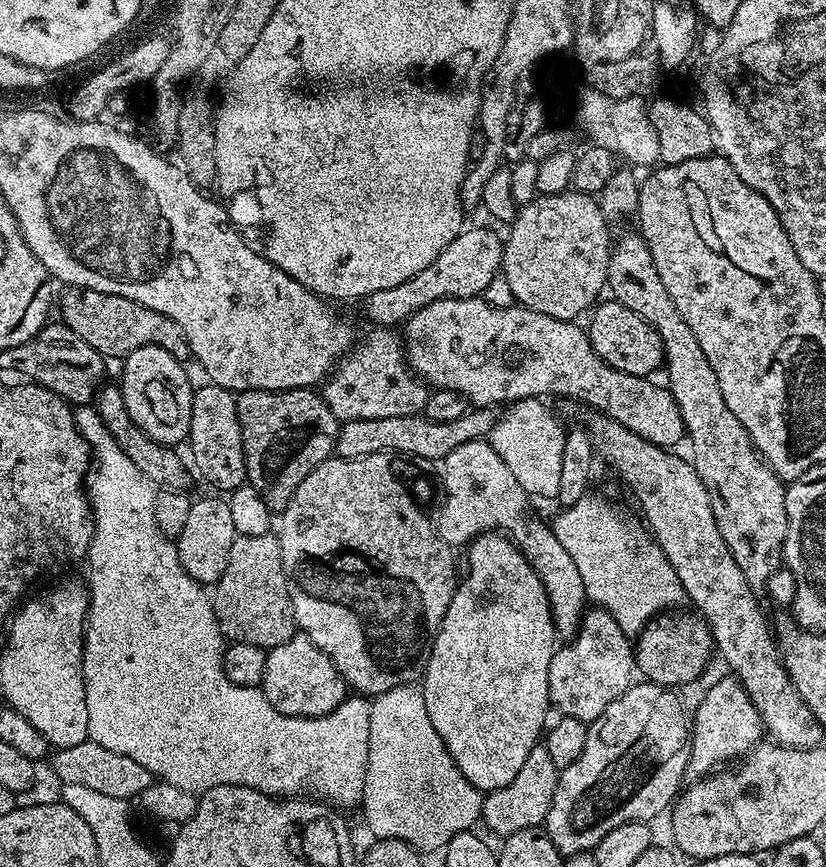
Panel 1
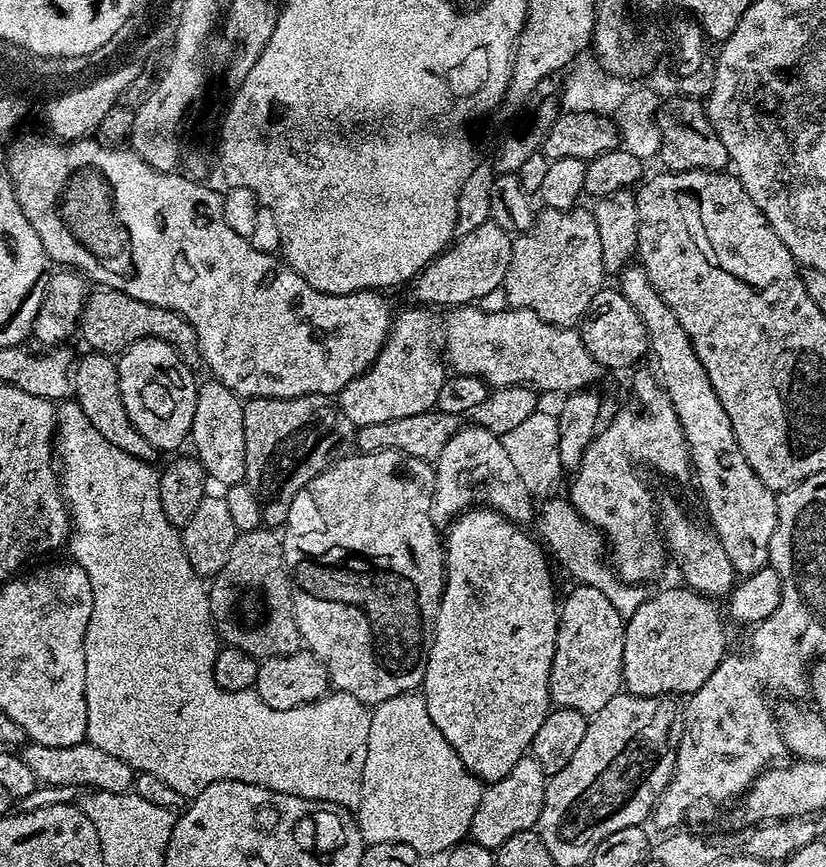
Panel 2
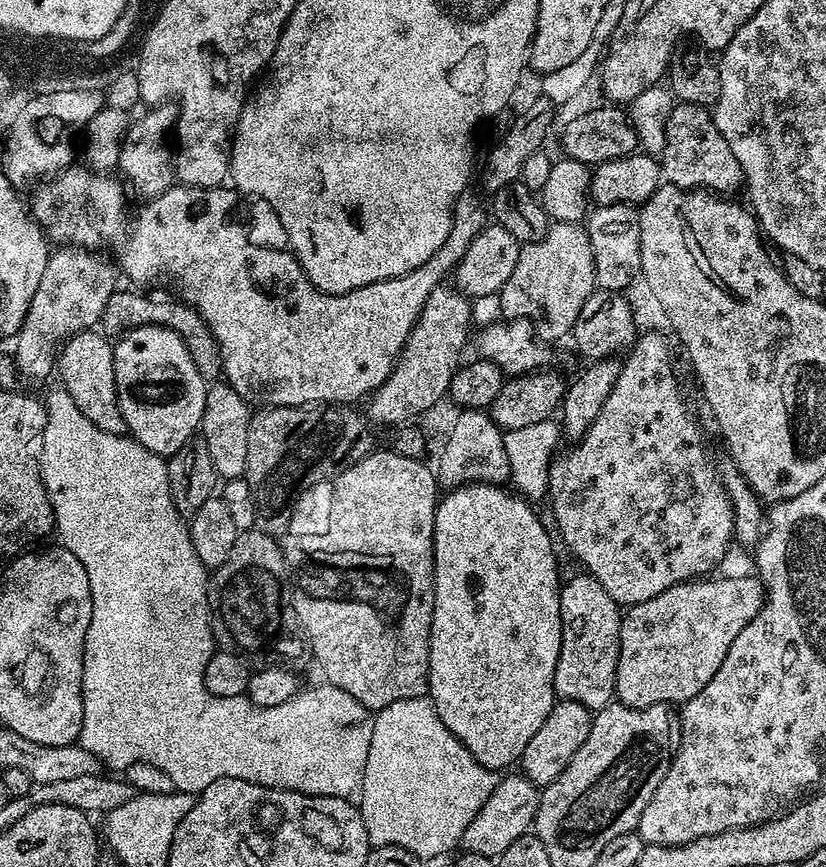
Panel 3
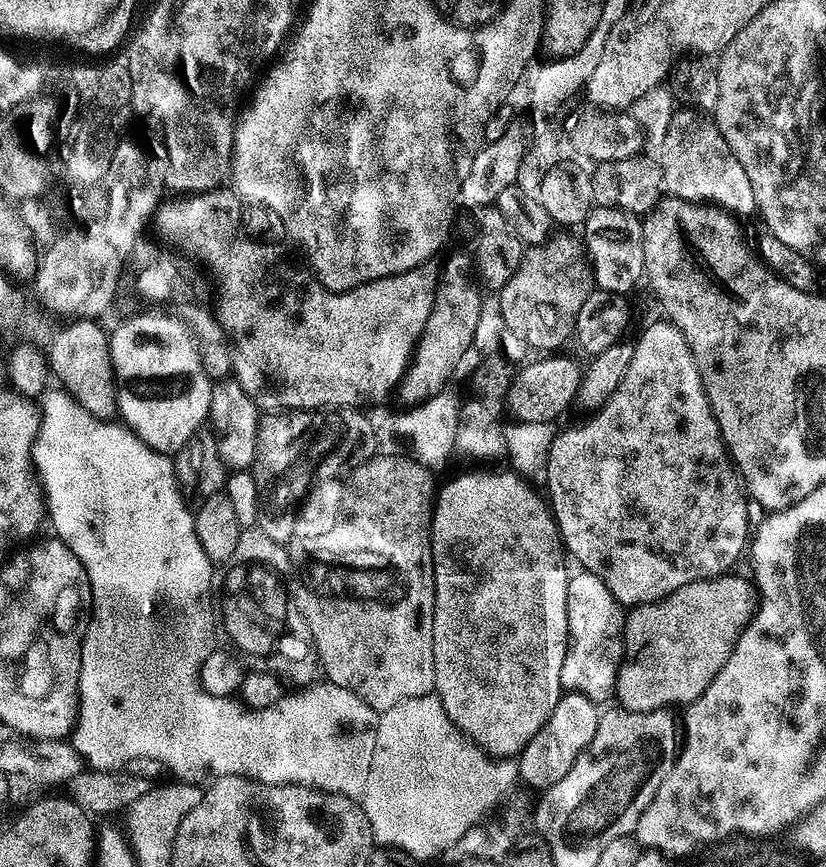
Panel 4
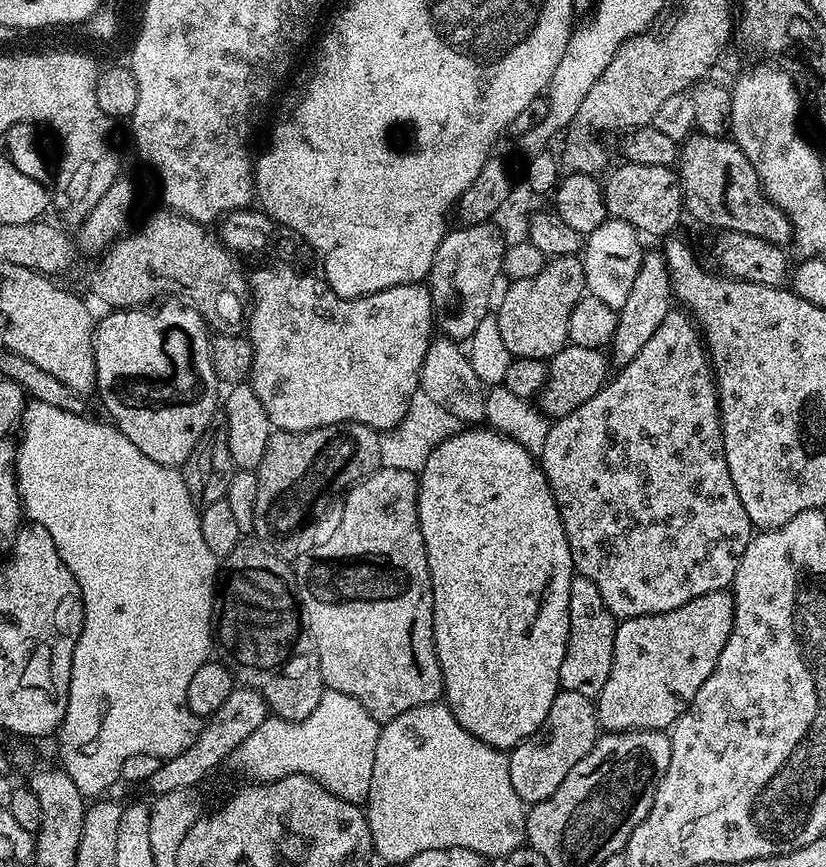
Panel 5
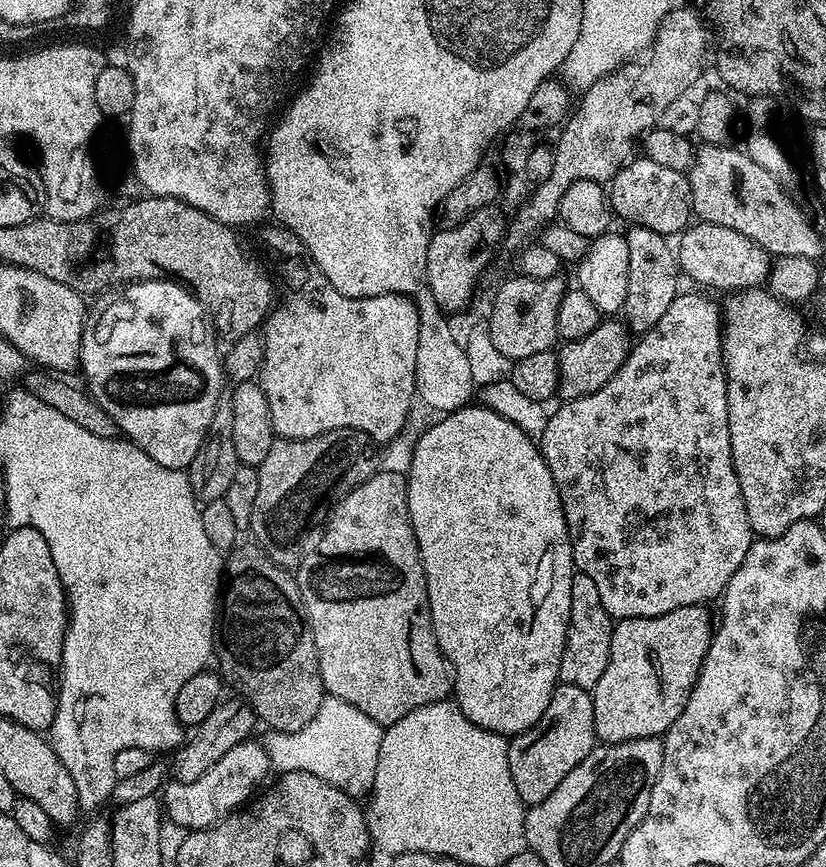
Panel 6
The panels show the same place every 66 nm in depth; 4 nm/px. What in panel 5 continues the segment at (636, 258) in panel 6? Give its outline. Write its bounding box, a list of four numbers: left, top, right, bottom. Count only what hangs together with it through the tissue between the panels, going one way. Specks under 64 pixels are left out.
[610,251,674,365]

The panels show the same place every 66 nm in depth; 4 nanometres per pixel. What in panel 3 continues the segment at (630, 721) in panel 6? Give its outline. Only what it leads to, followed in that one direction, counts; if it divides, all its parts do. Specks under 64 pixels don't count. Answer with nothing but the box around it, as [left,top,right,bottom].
[616,575,766,708]

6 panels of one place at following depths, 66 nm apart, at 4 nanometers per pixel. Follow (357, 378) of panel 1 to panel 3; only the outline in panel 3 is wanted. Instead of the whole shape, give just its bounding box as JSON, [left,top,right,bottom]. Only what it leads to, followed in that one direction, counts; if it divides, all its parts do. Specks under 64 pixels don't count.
[367,286,473,426]

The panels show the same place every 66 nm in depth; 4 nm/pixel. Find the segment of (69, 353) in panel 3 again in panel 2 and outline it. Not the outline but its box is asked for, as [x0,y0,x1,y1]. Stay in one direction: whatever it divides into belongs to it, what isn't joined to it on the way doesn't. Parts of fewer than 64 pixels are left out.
[74,351,158,461]

